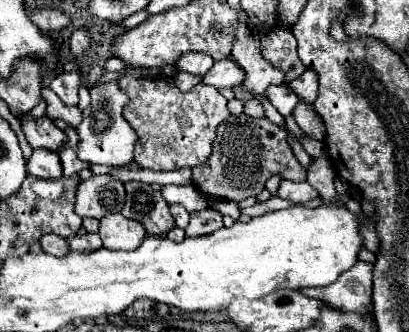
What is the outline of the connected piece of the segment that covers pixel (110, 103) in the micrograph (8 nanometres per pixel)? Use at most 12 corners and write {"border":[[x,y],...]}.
{"border":[[118,79],[90,87],[78,157],[132,161],[136,133]]}

